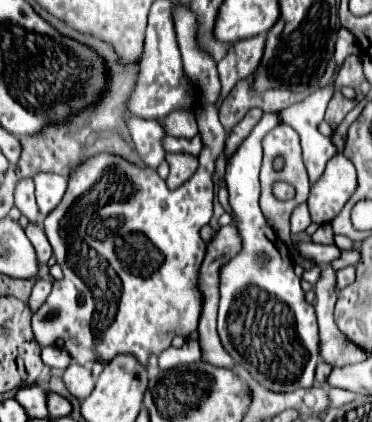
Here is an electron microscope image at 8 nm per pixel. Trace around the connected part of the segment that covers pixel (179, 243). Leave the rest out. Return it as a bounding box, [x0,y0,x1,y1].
[32,104,226,366]

